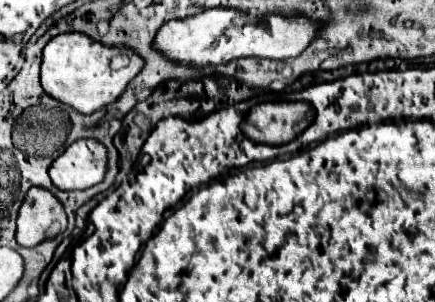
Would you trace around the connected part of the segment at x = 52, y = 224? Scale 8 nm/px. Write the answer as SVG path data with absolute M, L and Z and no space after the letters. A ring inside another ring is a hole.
M30 188L18 214L16 240L20 246L32 248L54 238L68 226L62 202L46 188Z

